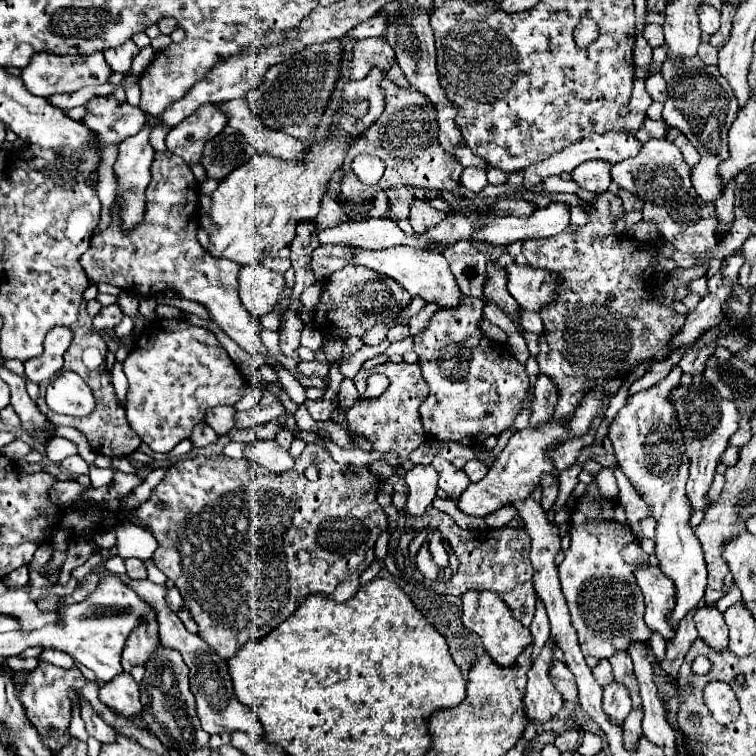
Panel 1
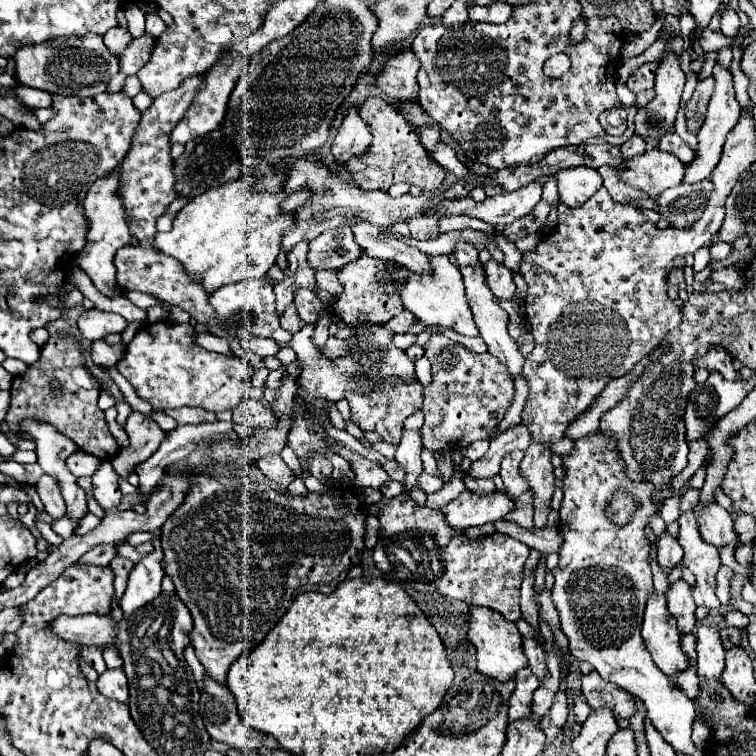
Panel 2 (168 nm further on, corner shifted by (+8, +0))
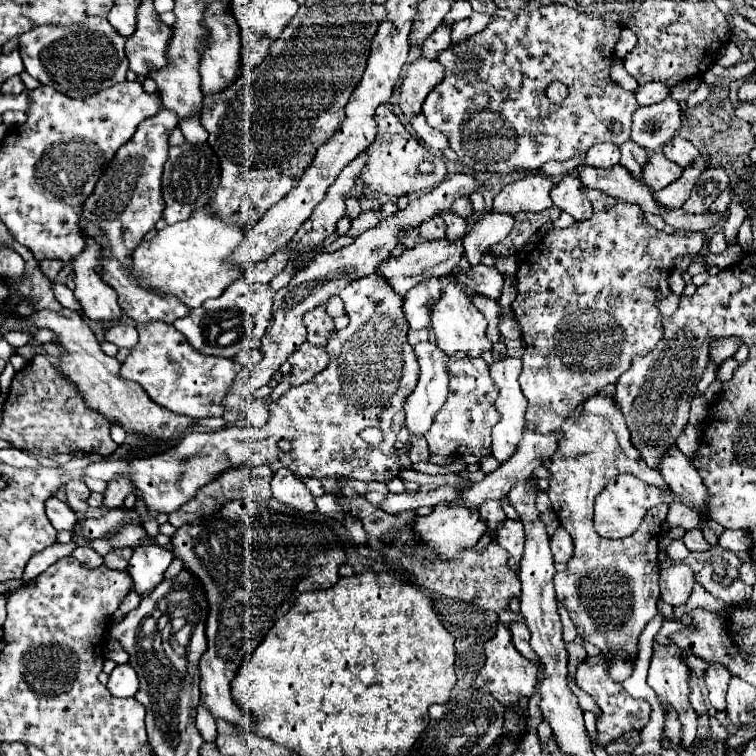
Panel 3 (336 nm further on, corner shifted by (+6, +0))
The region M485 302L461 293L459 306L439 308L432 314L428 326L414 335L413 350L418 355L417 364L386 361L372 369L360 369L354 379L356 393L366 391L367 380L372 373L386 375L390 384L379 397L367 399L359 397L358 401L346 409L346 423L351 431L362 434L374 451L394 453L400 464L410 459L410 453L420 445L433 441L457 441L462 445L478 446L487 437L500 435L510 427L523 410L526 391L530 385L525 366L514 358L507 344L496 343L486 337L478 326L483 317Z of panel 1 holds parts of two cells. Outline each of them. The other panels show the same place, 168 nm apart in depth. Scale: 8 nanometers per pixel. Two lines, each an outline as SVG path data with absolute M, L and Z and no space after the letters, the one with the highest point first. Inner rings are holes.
M461 293L459 306L439 308L439 311L436 311L436 313L433 313L432 317L430 317L428 326L424 330L419 331L419 333L416 333L413 337L413 350L419 358L417 364L421 367L422 376L429 386L428 396L426 396L425 401L419 407L421 422L429 440L436 442L440 440L457 441L457 443L461 443L462 445L471 447L478 446L484 443L487 437L500 435L502 431L506 430L506 428L510 427L514 423L516 417L518 417L523 410L522 405L524 405L526 391L528 391L528 386L530 385L530 381L528 381L529 375L527 375L525 366L521 365L521 363L514 358L511 351L509 351L509 346L507 346L507 344L501 345L501 343L496 343L496 341L493 341L490 337L486 337L482 332L482 329L478 326L478 323L480 323L480 320L483 317L484 307L485 302L483 299Z
M386 361L372 369L360 369L354 379L356 393L366 391L367 380L372 373L381 373L386 375L390 384L386 391L379 397L367 399L359 397L358 401L346 409L346 423L350 426L351 431L362 434L374 451L378 453L394 453L397 455L400 464L410 459L410 453L418 449L420 445L428 443L429 438L426 435L422 425L419 407L425 401L429 393L428 383L425 382L421 373L419 364L398 363Z

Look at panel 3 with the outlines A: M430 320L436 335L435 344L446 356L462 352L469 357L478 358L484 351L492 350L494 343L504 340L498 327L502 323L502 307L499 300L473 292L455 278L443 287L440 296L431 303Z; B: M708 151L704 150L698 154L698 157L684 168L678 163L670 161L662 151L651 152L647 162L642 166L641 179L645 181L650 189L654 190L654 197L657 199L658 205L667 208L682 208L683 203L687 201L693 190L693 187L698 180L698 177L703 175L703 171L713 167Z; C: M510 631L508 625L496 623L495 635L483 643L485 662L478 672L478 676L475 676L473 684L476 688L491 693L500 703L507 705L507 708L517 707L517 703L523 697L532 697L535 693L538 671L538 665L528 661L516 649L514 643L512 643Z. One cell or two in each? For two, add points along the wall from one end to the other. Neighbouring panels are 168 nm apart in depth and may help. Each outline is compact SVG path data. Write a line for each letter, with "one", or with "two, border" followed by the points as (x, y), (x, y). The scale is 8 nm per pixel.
A: two, border (459, 282), (458, 286), (465, 292), (466, 297), (485, 319), (485, 334), (492, 344)
B: two, border (683, 168), (681, 174), (675, 180), (655, 191)
C: one

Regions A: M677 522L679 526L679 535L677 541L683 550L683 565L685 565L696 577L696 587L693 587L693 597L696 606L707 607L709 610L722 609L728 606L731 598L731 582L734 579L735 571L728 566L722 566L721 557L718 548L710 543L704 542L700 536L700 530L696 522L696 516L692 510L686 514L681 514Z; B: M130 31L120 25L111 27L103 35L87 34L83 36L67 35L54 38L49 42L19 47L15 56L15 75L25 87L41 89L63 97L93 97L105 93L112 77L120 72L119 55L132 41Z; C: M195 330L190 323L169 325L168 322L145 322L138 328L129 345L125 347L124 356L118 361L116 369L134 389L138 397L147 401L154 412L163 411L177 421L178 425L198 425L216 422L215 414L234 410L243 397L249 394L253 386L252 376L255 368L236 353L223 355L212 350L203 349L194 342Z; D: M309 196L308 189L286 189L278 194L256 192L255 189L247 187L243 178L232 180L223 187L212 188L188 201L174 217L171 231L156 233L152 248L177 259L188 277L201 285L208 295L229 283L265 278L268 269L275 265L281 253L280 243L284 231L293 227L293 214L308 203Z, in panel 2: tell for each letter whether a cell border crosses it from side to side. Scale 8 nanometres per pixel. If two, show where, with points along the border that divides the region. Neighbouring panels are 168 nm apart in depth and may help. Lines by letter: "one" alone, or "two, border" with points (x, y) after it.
A: two, border (721, 565), (715, 574), (714, 594), (722, 606)
B: two, border (103, 36), (104, 45), (113, 54), (118, 56)
C: two, border (162, 410), (175, 406), (197, 406), (215, 413)
D: two, border (286, 191), (278, 207), (281, 211), (292, 214)

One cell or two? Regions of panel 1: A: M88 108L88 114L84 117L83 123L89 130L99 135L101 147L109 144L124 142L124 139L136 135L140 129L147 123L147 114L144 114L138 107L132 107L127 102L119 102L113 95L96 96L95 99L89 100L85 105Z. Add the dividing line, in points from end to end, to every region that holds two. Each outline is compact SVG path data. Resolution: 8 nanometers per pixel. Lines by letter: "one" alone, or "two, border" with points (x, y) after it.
A: one

